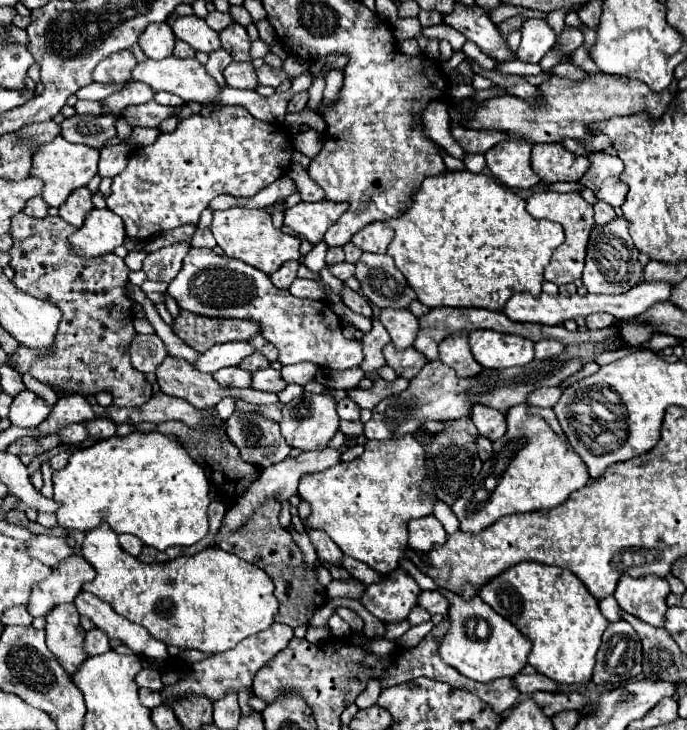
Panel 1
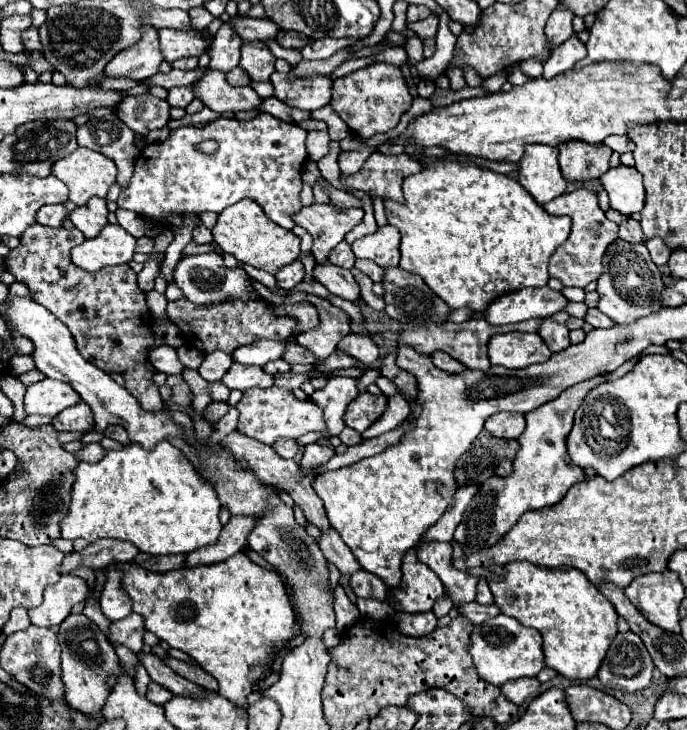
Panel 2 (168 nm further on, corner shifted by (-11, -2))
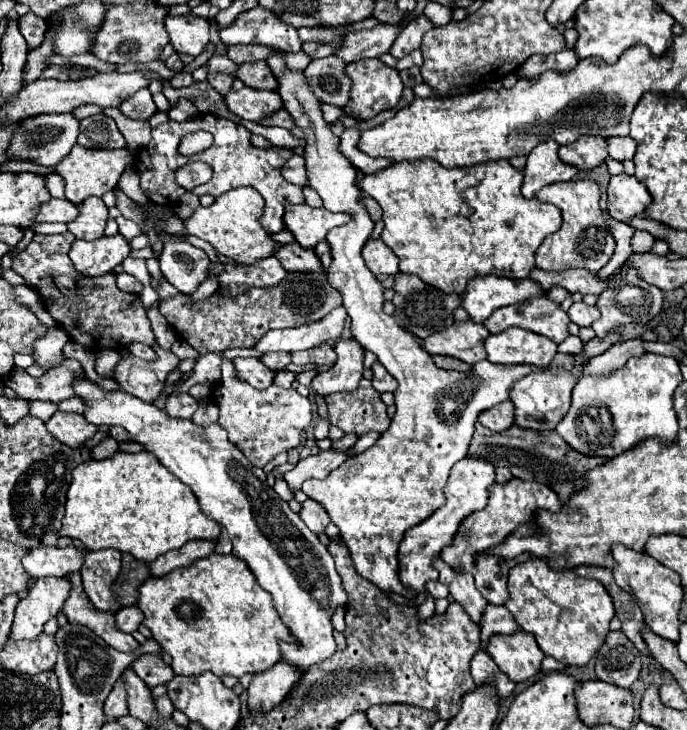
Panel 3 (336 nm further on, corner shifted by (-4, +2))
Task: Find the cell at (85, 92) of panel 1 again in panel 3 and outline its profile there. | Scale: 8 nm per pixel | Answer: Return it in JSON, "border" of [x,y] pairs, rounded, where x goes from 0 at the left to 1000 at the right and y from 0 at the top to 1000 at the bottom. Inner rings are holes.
{"border":[[[313,73],[313,75],[301,84],[301,100],[328,97],[328,100],[339,100],[339,103],[342,103],[342,95],[345,95],[345,89],[342,89],[330,75],[322,75],[322,73]]]}

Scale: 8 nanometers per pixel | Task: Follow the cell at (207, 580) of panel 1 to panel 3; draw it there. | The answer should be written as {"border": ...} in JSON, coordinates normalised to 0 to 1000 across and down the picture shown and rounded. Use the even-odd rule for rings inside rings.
{"border":[[[310,758],[284,768],[278,777],[249,782],[240,790],[217,790],[202,804],[199,832],[208,837],[208,856],[220,864],[223,875],[252,900],[249,914],[258,925],[293,925],[307,919],[316,927],[354,927],[357,922],[383,922],[406,905],[406,881],[426,878],[394,826],[394,815],[383,804],[374,804],[374,793],[362,788],[362,777],[348,766],[339,766],[339,760]]]}

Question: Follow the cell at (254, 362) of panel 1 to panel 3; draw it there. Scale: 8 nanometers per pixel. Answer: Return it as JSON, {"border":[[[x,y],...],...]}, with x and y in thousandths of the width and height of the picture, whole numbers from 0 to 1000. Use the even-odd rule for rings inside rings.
{"border":[[[389,484],[380,489],[380,497],[392,503],[394,508],[406,508],[424,497],[424,486],[421,484]]]}

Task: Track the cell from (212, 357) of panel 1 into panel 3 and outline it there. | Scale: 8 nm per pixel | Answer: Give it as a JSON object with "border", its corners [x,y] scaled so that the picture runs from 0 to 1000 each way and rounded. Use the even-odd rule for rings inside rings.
{"border":[[[491,421],[467,440],[438,445],[432,451],[397,451],[389,459],[383,459],[368,478],[377,486],[397,484],[397,481],[424,484],[424,481],[435,481],[435,478],[453,478],[459,473],[491,464],[499,453],[502,437],[505,437],[502,421]]]}

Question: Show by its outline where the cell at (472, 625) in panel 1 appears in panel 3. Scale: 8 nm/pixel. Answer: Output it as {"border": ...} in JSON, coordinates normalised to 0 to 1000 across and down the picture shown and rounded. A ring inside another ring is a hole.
{"border":[[[750,864],[747,870],[718,870],[712,873],[706,892],[750,936],[776,927],[787,916],[787,905],[793,900],[776,870],[764,864]]]}

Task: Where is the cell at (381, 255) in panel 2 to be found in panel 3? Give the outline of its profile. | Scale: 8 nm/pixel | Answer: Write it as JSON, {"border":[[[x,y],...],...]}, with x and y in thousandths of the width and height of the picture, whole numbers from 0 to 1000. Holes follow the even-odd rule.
{"border":[[[537,327],[528,338],[528,355],[534,360],[534,368],[546,377],[552,374],[566,374],[575,377],[581,368],[581,355],[572,349],[572,344],[555,330],[555,327]]]}

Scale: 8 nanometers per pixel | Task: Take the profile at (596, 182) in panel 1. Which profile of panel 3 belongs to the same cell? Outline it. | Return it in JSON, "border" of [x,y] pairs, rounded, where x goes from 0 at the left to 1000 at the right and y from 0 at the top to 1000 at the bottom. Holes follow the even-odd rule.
{"border":[[[904,237],[886,245],[884,256],[884,289],[901,300],[913,303],[916,297],[933,295],[939,284],[948,278],[948,267],[927,242]]]}

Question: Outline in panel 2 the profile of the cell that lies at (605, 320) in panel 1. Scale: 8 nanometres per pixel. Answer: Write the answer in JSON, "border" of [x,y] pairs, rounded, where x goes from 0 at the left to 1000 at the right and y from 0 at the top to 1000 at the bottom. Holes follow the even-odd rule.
{"border":[[[856,423],[850,432],[850,440],[859,442],[862,448],[891,448],[891,437],[885,437],[885,432],[873,429],[870,423]]]}

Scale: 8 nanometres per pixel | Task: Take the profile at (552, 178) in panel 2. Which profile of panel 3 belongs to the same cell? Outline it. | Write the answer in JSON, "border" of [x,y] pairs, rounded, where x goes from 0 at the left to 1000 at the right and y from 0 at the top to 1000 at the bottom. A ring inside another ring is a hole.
{"border":[[[790,193],[782,201],[776,201],[776,207],[767,212],[767,223],[761,232],[764,245],[758,256],[758,264],[767,273],[776,273],[779,264],[793,253],[814,251],[814,248],[831,248],[834,240],[840,237],[837,229],[814,221],[811,204],[814,204],[811,196]]]}

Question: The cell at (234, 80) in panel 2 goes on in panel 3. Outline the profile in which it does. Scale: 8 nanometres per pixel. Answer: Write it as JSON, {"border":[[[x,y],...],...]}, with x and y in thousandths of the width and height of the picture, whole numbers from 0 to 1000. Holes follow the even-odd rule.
{"border":[[[304,100],[304,103],[301,103],[301,111],[304,111],[322,130],[330,130],[333,122],[339,119],[342,105],[339,105],[339,103],[328,103],[328,100]]]}

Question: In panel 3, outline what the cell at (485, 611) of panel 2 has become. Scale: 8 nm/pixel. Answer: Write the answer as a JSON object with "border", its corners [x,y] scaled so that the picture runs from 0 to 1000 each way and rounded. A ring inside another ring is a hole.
{"border":[[[709,826],[706,842],[700,845],[700,875],[712,875],[712,870],[721,867],[750,867],[755,856],[750,853],[747,842],[735,832],[723,832],[718,826]]]}

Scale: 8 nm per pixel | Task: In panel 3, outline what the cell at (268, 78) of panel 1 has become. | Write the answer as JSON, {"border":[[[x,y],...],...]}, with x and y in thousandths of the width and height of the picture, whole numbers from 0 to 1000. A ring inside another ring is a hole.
{"border":[[[552,34],[540,42],[520,42],[502,48],[499,59],[488,67],[488,75],[502,84],[514,86],[523,81],[537,81],[537,78],[555,78],[563,73],[578,53],[578,37],[575,34]]]}

